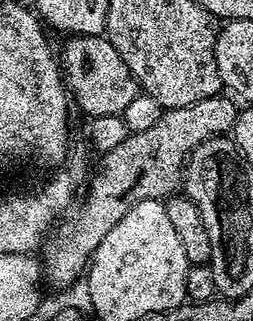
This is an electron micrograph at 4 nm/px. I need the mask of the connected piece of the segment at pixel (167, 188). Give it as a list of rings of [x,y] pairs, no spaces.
[[[224,97],[207,98],[198,100],[198,104],[165,110],[154,128],[129,134],[118,148],[100,158],[100,167],[93,174],[91,171],[84,203],[73,205],[53,225],[42,243],[42,274],[47,281],[49,278],[56,286],[68,286],[79,278],[81,281],[98,244],[106,240],[106,232],[110,232],[134,204],[147,198],[164,200],[177,193],[188,157],[206,140],[227,135],[236,123],[237,103],[231,97]]]

